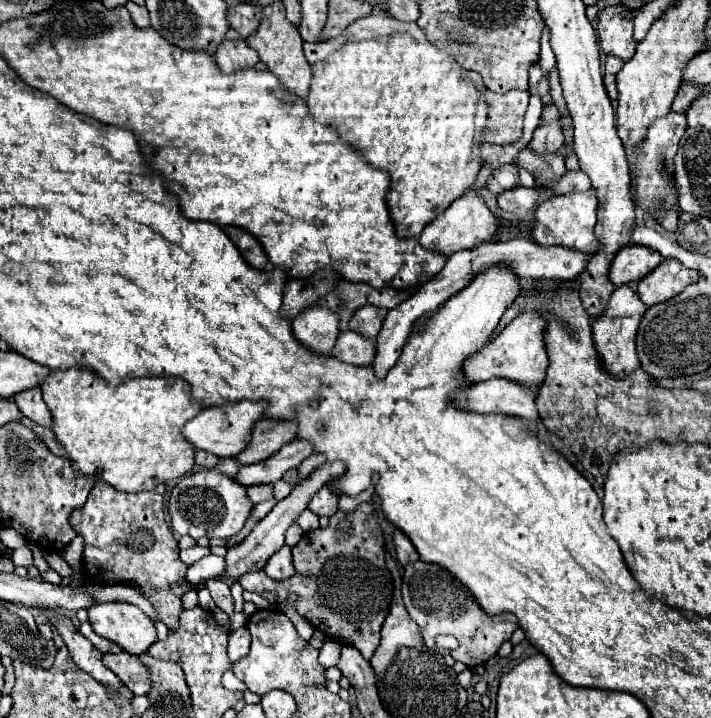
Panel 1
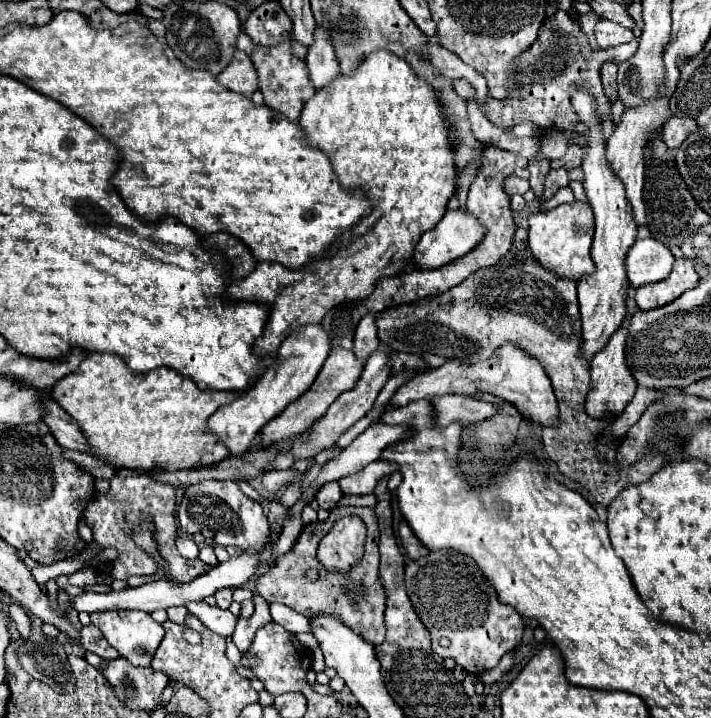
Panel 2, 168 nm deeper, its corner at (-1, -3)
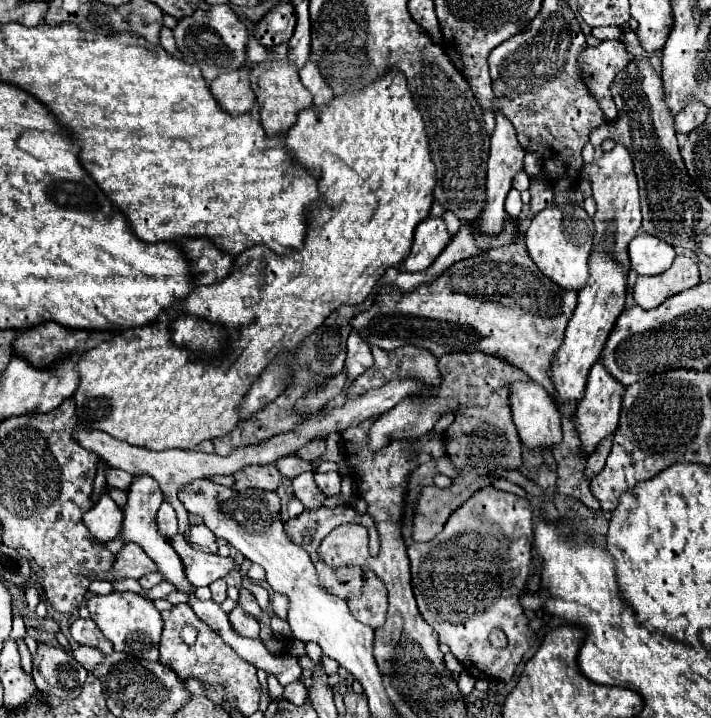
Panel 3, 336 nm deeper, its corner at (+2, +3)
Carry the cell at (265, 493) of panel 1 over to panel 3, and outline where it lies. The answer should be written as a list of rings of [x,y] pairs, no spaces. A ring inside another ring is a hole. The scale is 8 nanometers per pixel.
[[[286,455],[286,457],[282,457],[282,459],[278,461],[278,471],[280,471],[284,477],[290,477],[290,479],[292,479],[292,477],[304,473],[304,471],[314,471],[314,467],[312,467],[310,461],[300,459],[298,455]]]

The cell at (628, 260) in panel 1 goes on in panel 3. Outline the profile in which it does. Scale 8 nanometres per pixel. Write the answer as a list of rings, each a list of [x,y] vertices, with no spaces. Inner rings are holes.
[[[646,233],[638,235],[630,243],[628,251],[630,251],[632,269],[638,275],[658,275],[658,273],[666,271],[676,257],[674,247],[670,247],[666,241],[646,235]]]

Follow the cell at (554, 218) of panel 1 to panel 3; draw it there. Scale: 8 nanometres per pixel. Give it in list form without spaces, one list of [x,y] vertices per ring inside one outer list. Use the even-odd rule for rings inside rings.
[[[552,205],[532,219],[526,231],[526,247],[532,261],[542,271],[542,275],[550,277],[562,289],[580,291],[580,287],[588,279],[588,257],[592,251],[592,235],[594,235],[594,223],[582,207]]]

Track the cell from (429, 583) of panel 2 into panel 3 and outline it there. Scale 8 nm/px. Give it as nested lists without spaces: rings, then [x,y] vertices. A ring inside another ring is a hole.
[[[488,487],[456,509],[442,533],[432,541],[412,543],[408,547],[418,609],[424,621],[438,633],[438,641],[450,647],[474,679],[508,683],[522,655],[536,641],[520,605],[522,589],[534,569],[532,535],[528,499]],[[502,541],[508,543],[506,551],[502,551]],[[494,627],[506,633],[506,649],[494,649],[490,645],[488,635]]]

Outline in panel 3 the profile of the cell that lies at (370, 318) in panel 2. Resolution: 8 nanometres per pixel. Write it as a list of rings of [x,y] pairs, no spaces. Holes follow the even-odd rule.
[[[352,331],[348,337],[348,357],[346,357],[346,365],[344,365],[348,383],[352,383],[366,369],[370,369],[372,363],[374,363],[374,359],[370,353],[370,345],[364,343],[364,339]]]

